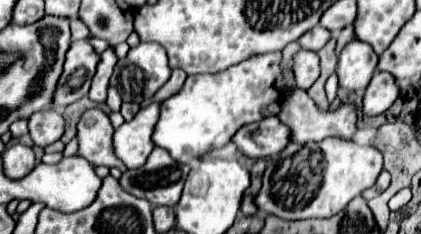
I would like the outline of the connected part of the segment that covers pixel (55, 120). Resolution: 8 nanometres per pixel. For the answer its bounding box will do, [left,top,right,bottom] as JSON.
[29,108,65,148]

